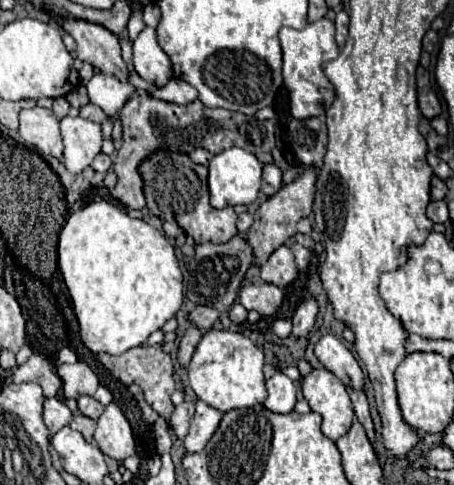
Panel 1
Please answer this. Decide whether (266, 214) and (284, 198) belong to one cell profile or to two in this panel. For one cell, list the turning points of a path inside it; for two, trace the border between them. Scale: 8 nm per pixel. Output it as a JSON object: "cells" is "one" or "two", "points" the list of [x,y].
{"cells":"one","points":[[281,213]]}

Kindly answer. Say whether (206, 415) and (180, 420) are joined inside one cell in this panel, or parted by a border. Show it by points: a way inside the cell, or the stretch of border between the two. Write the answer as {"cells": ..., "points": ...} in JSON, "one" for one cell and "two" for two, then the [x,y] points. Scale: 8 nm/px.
{"cells":"two","points":[[181,443],[186,439],[186,436],[189,434],[191,428],[191,421],[195,414],[194,399]]}

